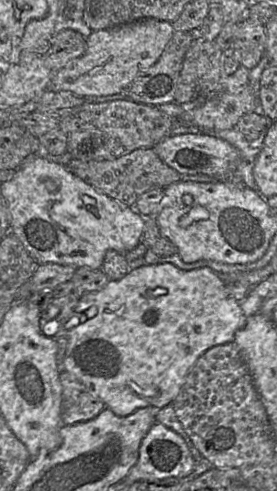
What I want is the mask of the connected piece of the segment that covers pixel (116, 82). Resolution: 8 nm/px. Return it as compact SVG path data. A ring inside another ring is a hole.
M157 19L138 20L92 31L86 39L84 54L53 73L47 89L53 92L70 91L81 97L114 95L126 91L139 74L159 59L173 32L171 22Z

